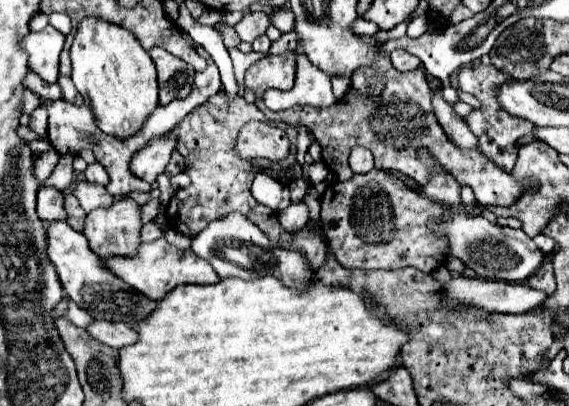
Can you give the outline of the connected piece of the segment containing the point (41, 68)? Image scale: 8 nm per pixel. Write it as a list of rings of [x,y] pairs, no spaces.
[[[48,25],[40,33],[28,33],[22,41],[30,55],[30,71],[38,73],[44,81],[58,81],[58,57],[64,47],[64,35]]]

